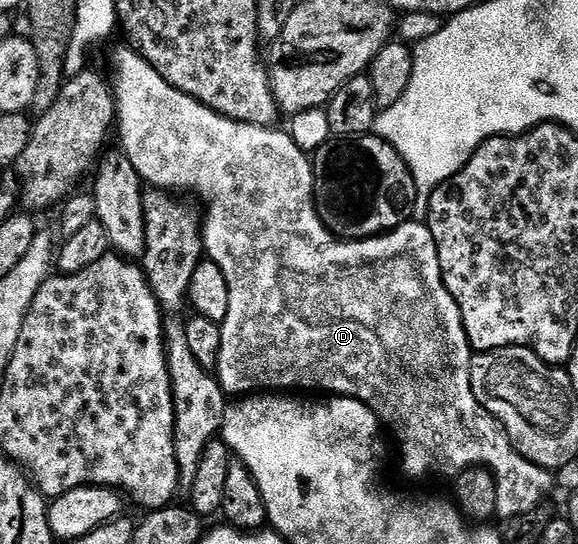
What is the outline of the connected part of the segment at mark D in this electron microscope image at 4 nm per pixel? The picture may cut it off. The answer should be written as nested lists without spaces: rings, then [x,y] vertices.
[[[123,45],[112,55],[112,75],[110,86],[116,103],[115,130],[120,130],[119,146],[130,157],[141,180],[149,188],[165,193],[193,191],[208,206],[202,217],[202,251],[226,277],[228,286],[228,312],[220,323],[220,348],[216,358],[214,376],[228,397],[247,397],[253,393],[288,393],[291,387],[301,387],[304,391],[328,391],[329,396],[357,399],[375,413],[377,420],[385,428],[392,430],[394,438],[400,442],[400,467],[412,479],[424,479],[427,475],[449,475],[455,477],[471,467],[482,467],[491,471],[496,482],[496,515],[501,520],[518,517],[527,511],[537,510],[540,503],[552,491],[553,472],[546,467],[534,465],[529,459],[516,454],[516,448],[504,434],[499,421],[478,402],[472,388],[472,364],[474,352],[468,343],[464,322],[460,316],[454,297],[446,289],[444,274],[438,261],[438,249],[430,233],[427,222],[405,221],[393,231],[382,235],[372,235],[368,239],[343,240],[336,238],[324,228],[324,222],[316,211],[312,159],[298,145],[294,145],[287,130],[276,131],[272,127],[256,127],[252,123],[239,123],[211,111],[185,91],[179,91],[161,77],[151,65],[131,46]]]

